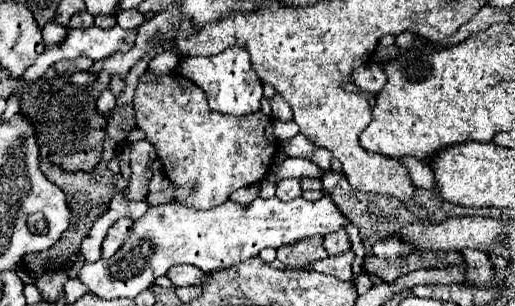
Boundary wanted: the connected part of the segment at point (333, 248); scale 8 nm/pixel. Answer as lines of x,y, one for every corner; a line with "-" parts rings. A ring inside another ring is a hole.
336,230
336,232
326,234
326,238
324,238
324,248
326,248
328,256
334,256
334,254
340,254
340,252
350,250
348,234
346,234
344,230

